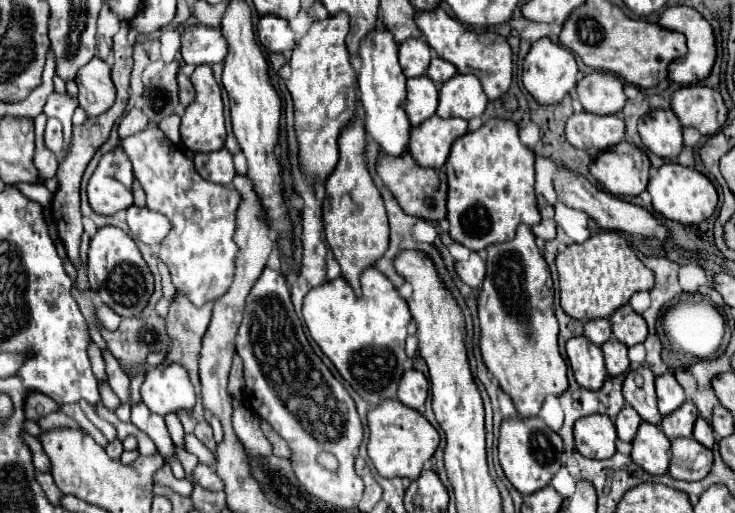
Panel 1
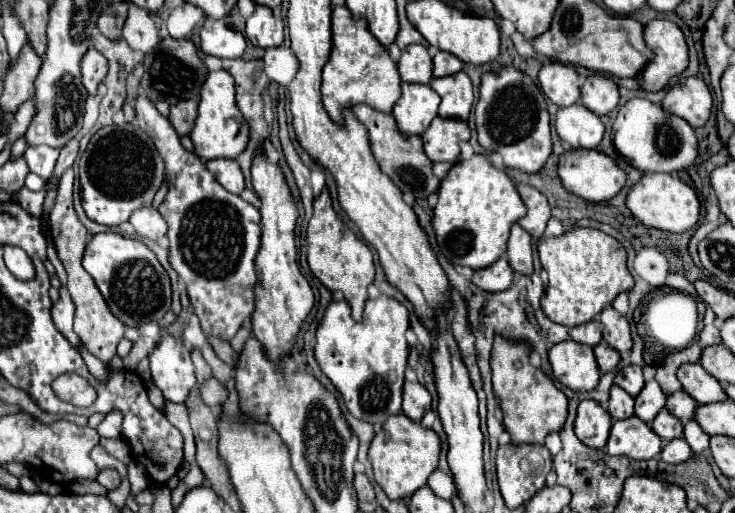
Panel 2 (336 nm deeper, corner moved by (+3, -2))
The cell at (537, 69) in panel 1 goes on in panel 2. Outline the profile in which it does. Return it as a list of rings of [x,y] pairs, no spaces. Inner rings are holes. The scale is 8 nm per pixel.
[[[545,62],[539,70],[539,86],[543,94],[557,106],[571,106],[579,100],[579,76],[573,66],[561,62]]]

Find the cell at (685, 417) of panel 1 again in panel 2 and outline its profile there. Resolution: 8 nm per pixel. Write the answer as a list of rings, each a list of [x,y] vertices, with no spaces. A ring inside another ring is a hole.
[[[663,408],[657,418],[653,420],[653,430],[657,436],[661,436],[663,442],[669,442],[673,438],[681,438],[683,436],[683,424],[681,420],[677,420],[673,414],[669,414],[667,408]]]

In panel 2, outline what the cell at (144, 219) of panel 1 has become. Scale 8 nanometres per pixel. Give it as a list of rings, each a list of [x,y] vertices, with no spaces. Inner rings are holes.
[[[147,206],[147,208],[133,212],[129,222],[141,238],[159,240],[167,234],[167,222],[163,220],[163,216],[153,206]]]

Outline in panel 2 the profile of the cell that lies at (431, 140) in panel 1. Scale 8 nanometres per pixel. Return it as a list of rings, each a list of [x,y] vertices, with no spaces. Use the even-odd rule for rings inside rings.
[[[437,116],[421,138],[425,154],[433,162],[455,162],[461,154],[461,144],[469,140],[469,126],[461,120],[443,120]]]

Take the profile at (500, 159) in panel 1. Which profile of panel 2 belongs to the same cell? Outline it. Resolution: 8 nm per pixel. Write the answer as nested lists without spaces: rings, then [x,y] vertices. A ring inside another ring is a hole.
[[[473,154],[469,160],[459,160],[457,164],[453,164],[453,168],[443,178],[437,194],[439,194],[439,202],[433,210],[433,228],[437,234],[437,244],[439,244],[441,252],[449,258],[451,264],[469,266],[473,270],[487,268],[489,264],[493,264],[495,260],[499,260],[505,254],[511,226],[519,218],[523,218],[527,212],[527,208],[517,192],[517,186],[511,182],[511,178],[503,170],[495,168],[489,162],[487,154]]]

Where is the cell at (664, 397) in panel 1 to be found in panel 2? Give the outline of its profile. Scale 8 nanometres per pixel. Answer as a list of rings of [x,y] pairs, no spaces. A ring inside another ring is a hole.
[[[651,380],[645,384],[645,388],[639,392],[639,396],[635,398],[635,416],[645,420],[647,424],[651,424],[657,416],[657,412],[665,406],[667,396],[663,394],[661,386],[657,380]]]

